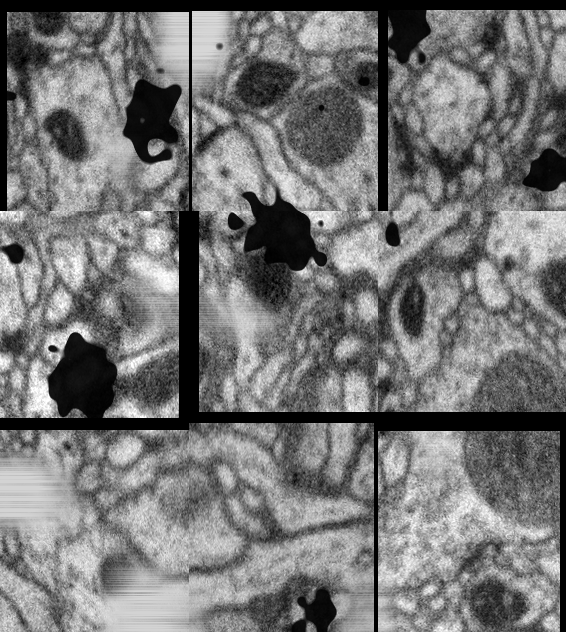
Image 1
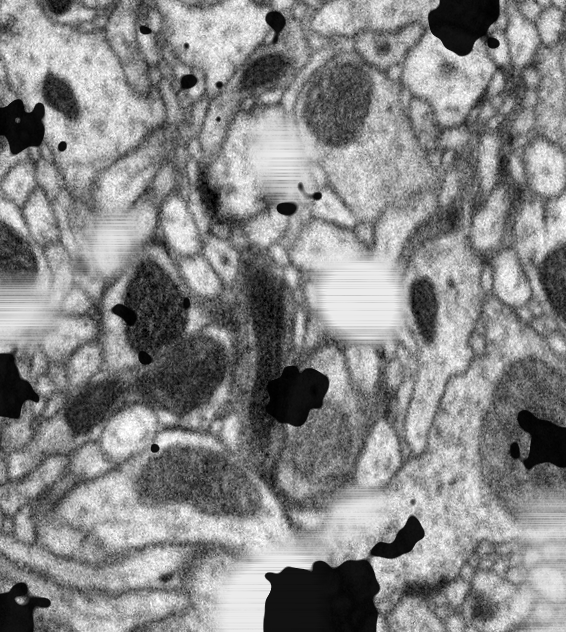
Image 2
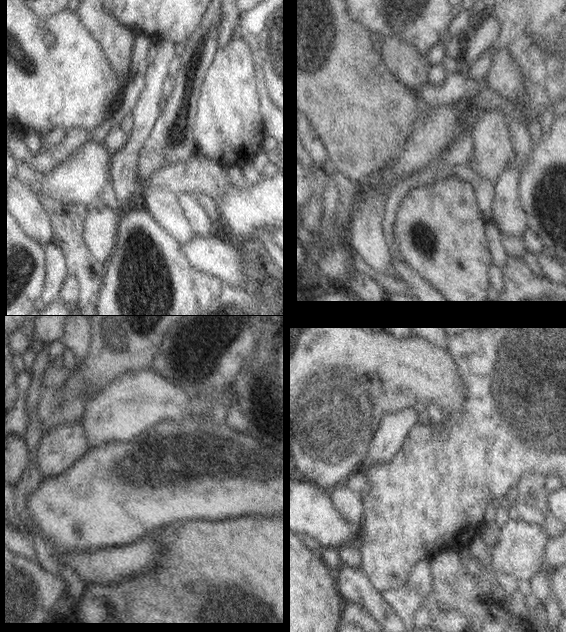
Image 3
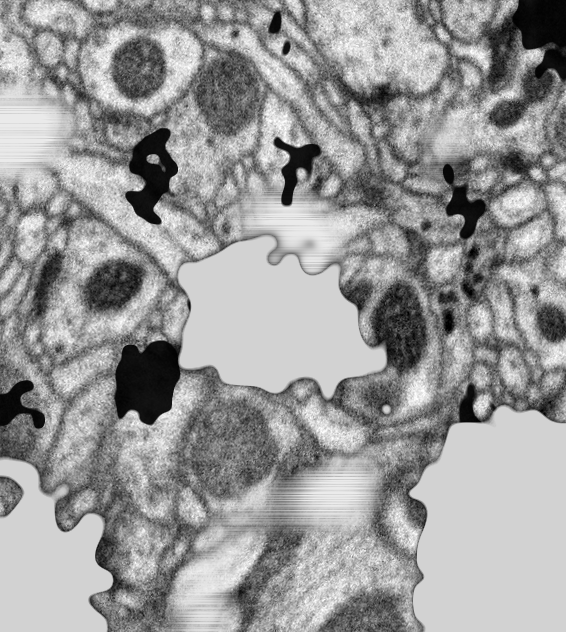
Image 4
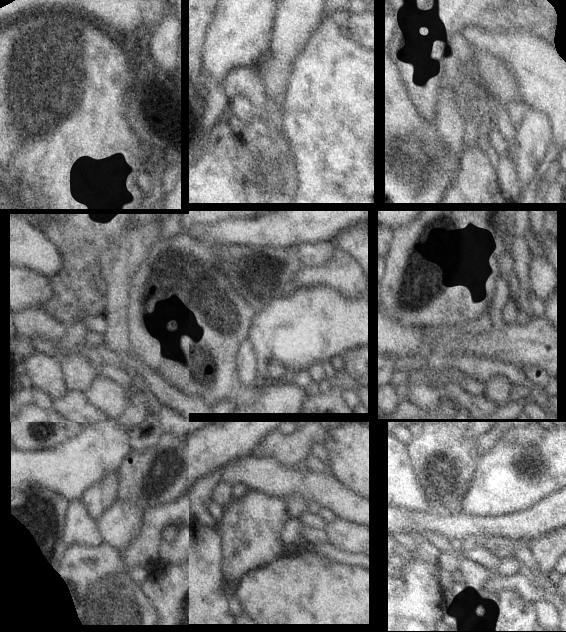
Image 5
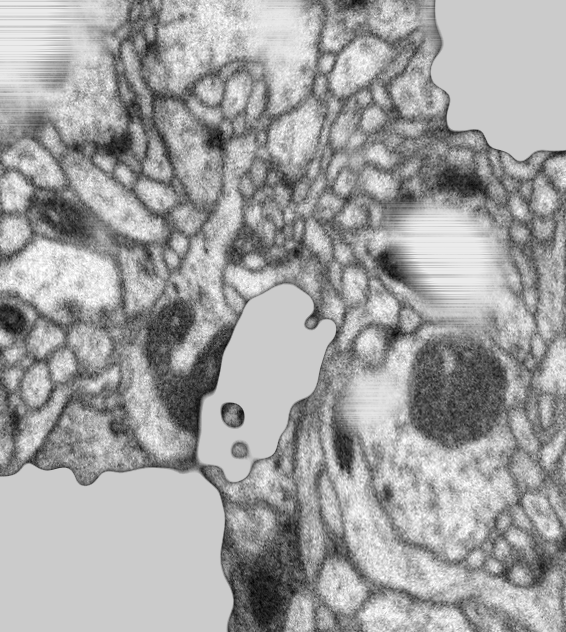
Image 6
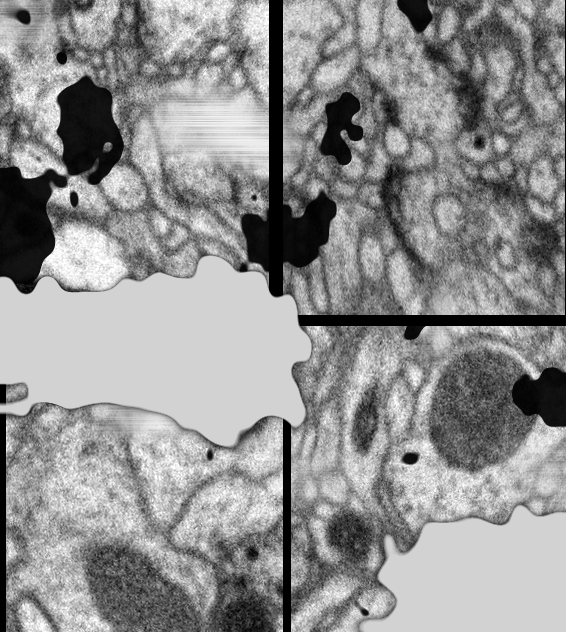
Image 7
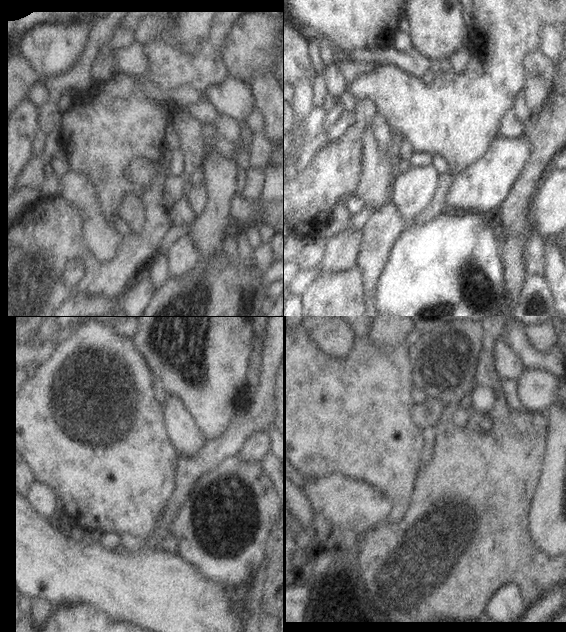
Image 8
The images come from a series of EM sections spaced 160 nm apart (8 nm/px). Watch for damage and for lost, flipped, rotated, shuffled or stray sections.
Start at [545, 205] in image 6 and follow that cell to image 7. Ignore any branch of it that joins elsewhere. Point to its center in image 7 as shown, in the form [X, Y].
[542, 181]

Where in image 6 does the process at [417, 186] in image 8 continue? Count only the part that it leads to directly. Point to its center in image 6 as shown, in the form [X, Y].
[156, 197]

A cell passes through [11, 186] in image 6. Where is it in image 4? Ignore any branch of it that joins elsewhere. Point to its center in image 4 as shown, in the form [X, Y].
[524, 202]

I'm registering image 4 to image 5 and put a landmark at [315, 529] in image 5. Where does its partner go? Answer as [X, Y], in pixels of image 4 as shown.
[349, 105]

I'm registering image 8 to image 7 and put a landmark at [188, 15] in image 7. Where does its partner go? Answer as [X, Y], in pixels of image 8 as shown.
[339, 16]

